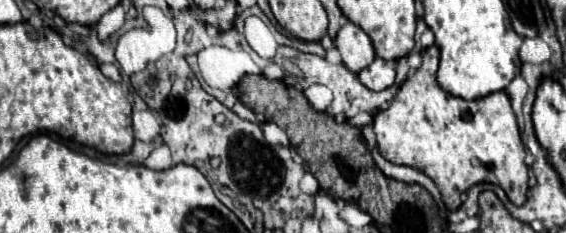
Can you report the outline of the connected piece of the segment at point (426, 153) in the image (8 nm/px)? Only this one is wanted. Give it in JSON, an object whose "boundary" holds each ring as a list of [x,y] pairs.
{"boundary":[[[439,48],[423,50],[423,62],[417,72],[401,84],[393,104],[375,114],[373,132],[379,152],[389,162],[417,168],[435,180],[451,212],[459,208],[461,194],[481,182],[501,186],[515,206],[523,206],[529,190],[529,168],[525,168],[525,146],[509,96],[495,92],[471,102],[451,96],[435,78],[437,66]]]}

